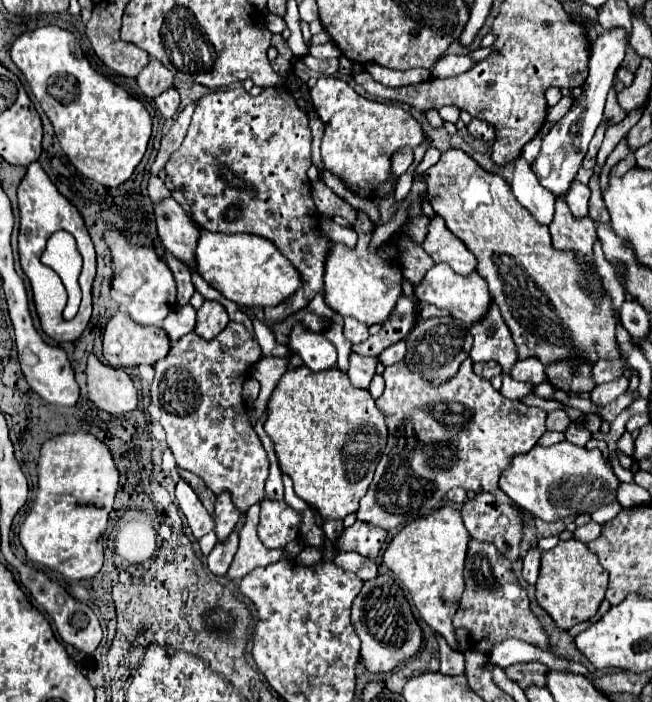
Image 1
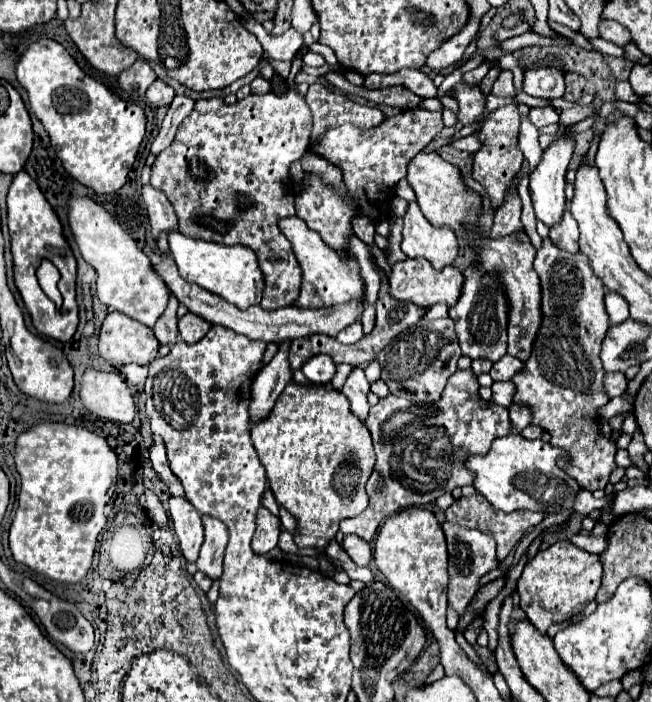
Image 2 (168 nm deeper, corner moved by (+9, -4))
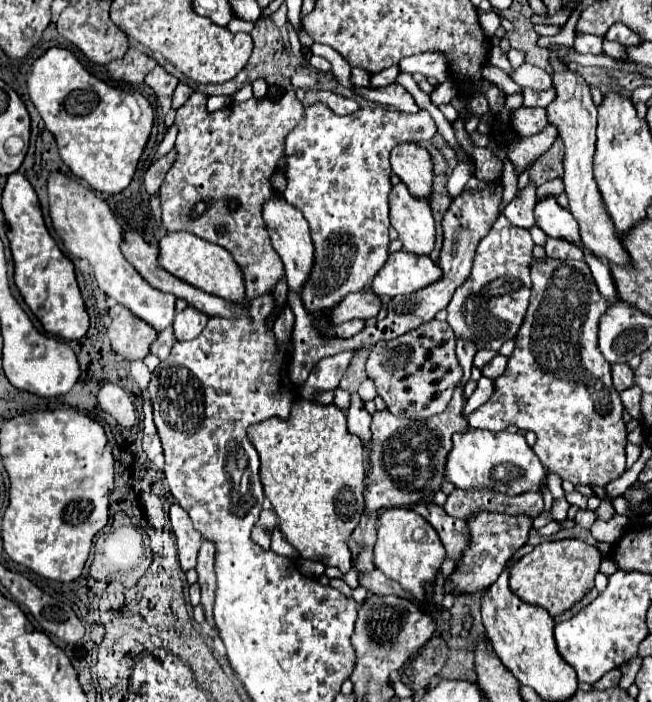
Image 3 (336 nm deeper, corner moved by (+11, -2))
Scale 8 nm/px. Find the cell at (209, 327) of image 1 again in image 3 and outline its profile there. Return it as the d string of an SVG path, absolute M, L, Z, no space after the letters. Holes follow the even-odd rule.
M187 306L183 312L175 316L173 330L175 330L175 340L193 340L201 334L201 330L207 324L207 316L195 310L193 306Z

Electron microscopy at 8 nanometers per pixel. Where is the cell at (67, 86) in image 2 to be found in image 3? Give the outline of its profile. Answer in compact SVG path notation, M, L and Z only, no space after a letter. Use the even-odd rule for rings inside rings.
M49 48L33 62L27 90L47 130L55 136L61 160L77 178L87 180L93 190L105 194L117 194L129 186L153 124L153 108L139 92L141 116L135 120L133 112L123 104L127 92L93 78L63 48Z

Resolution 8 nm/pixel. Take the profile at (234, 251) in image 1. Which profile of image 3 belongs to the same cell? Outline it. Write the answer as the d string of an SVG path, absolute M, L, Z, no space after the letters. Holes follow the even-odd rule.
M169 232L159 240L159 250L159 264L173 276L201 288L207 294L221 296L231 302L243 302L247 298L243 272L229 254L229 250L225 250L223 246L201 240L199 236L193 236L189 232Z

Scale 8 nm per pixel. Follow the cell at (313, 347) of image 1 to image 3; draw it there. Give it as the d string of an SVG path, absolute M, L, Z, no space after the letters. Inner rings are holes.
M339 352L335 356L321 358L313 366L307 382L303 384L305 394L301 394L301 396L313 400L315 390L333 390L333 388L337 388L341 376L345 374L345 368L347 368L351 356L353 356L353 352Z

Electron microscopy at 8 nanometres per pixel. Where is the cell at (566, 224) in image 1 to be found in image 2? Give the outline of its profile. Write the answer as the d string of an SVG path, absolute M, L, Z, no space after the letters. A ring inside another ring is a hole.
M549 238L543 240L543 246L537 250L535 272L539 274L541 280L541 328L537 332L535 344L531 348L531 356L525 360L523 368L519 374L511 378L515 384L515 404L523 404L531 408L531 424L543 428L545 432L551 434L551 446L563 448L567 452L565 458L559 458L557 464L563 468L577 484L589 492L605 488L609 484L611 472L617 468L615 464L615 454L617 446L611 440L611 436L605 436L601 432L601 420L597 410L609 402L609 396L603 388L603 364L599 360L599 350L603 336L607 334L609 328L609 316L603 304L605 298L605 288L599 284L599 278L591 272L589 260L585 254L569 254L565 250L559 250Z

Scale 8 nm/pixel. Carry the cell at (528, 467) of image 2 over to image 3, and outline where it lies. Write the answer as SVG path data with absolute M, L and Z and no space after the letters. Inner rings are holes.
M469 430L453 434L453 450L447 462L447 480L461 490L493 490L505 496L523 492L543 492L547 488L547 470L521 434Z

